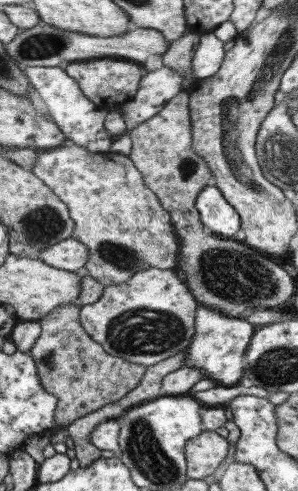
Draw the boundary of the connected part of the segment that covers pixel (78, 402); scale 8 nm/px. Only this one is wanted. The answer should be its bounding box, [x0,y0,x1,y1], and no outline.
[28,303,146,432]

